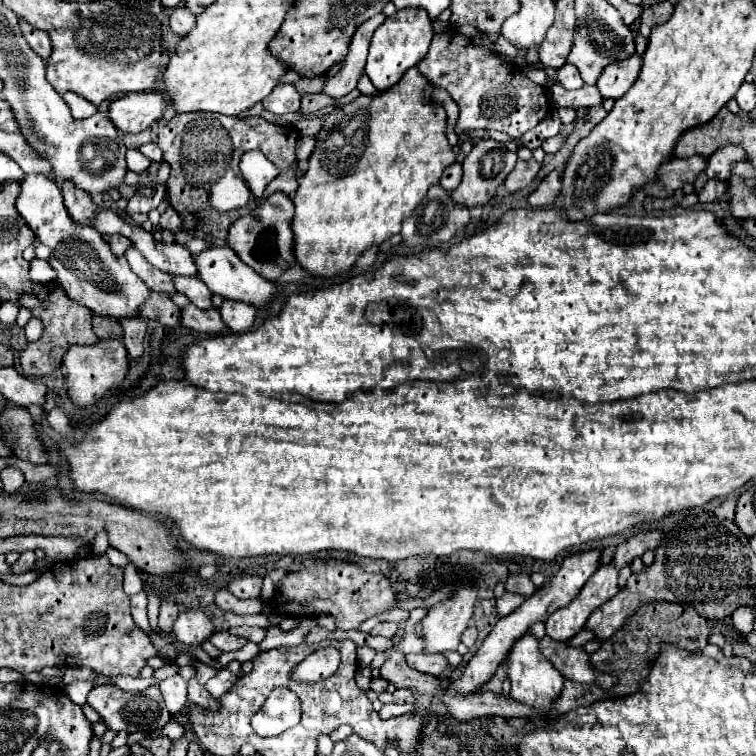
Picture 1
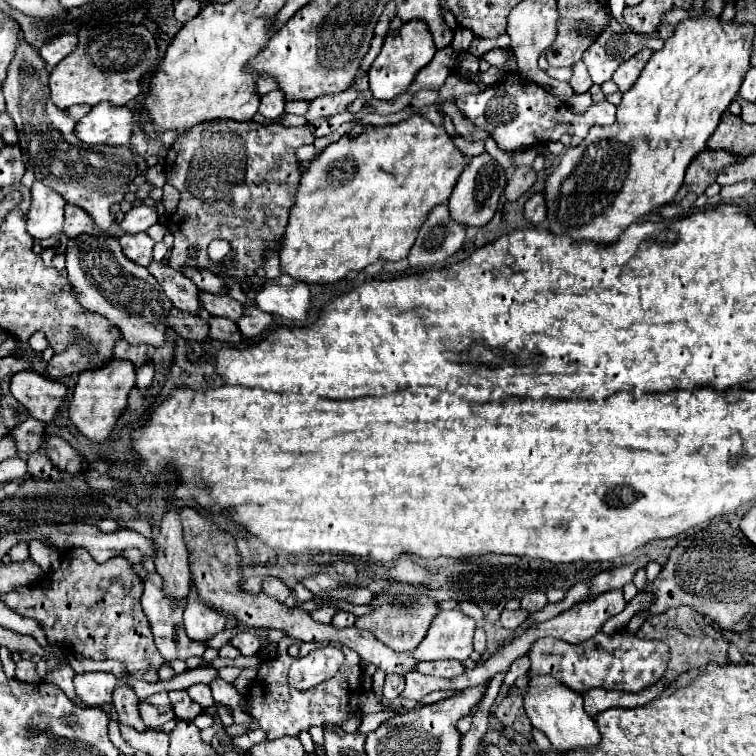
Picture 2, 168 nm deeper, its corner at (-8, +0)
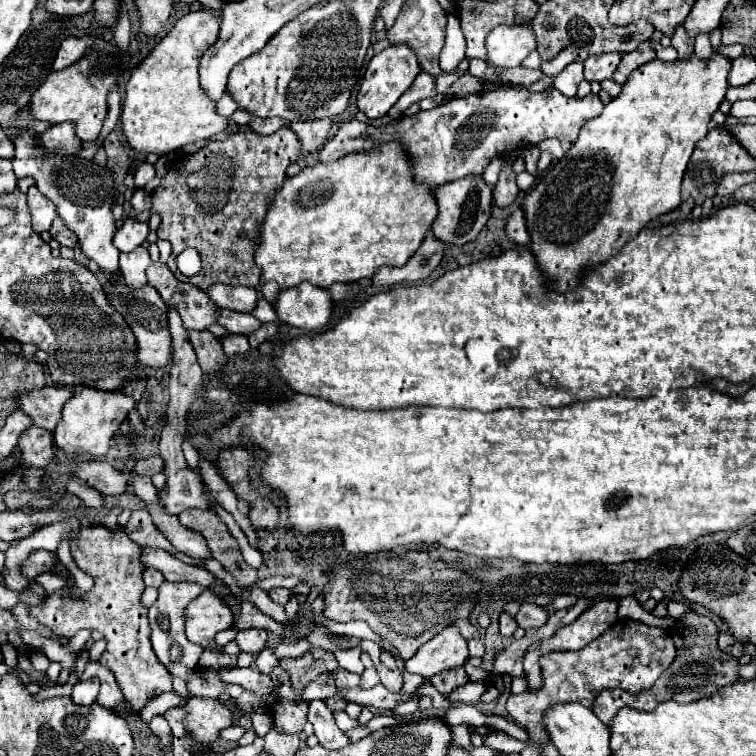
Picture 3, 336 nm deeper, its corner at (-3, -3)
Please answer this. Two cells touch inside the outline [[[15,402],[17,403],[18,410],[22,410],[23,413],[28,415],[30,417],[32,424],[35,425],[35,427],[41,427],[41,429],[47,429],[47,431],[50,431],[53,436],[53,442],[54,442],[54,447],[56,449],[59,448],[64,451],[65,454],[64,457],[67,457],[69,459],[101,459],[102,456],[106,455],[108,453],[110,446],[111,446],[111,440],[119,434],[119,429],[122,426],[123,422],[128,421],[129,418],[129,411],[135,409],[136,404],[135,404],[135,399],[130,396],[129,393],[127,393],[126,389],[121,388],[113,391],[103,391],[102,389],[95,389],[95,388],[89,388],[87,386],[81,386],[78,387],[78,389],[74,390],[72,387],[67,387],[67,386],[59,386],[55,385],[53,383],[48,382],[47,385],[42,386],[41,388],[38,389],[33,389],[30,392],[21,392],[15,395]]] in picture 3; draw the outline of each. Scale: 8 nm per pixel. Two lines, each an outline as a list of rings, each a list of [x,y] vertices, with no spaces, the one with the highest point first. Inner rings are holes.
[[[48,382],[41,388],[16,394],[15,402],[18,410],[28,415],[35,427],[53,433],[60,422],[62,409],[73,392],[72,387]]]
[[[78,387],[70,400],[66,401],[61,413],[61,419],[52,433],[54,447],[64,451],[64,457],[69,459],[101,459],[108,453],[111,440],[119,434],[123,422],[128,421],[129,411],[135,409],[135,399],[121,388],[113,391]]]

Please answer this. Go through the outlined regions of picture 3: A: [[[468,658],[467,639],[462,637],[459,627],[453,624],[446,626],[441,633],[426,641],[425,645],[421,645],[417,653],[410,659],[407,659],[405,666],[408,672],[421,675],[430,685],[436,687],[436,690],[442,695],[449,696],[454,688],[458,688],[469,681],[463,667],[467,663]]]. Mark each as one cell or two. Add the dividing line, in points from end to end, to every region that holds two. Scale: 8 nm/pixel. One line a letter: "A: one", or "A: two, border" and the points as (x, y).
A: two, border (462, 666), (447, 668), (424, 677)

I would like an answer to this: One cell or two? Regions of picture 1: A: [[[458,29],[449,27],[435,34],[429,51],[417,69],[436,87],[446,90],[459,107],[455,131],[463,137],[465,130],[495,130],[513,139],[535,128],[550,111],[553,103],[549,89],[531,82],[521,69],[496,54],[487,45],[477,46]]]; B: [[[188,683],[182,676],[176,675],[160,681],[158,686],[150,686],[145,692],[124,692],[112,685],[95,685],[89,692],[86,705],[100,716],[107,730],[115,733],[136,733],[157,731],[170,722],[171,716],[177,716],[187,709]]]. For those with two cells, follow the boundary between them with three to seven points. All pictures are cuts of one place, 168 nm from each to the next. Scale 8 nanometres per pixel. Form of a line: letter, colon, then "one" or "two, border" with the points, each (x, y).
A: one
B: two, border (158, 686), (163, 698), (163, 705), (172, 714)

